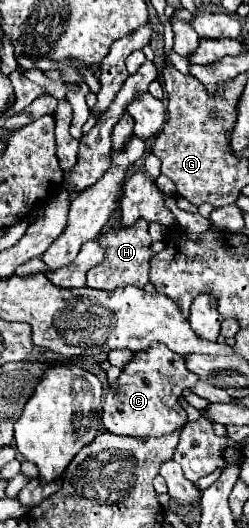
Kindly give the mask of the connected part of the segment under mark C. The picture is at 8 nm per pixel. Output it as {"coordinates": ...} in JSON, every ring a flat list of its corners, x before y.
{"coordinates":[[162,344,150,346,150,350,138,352,132,362,122,370,118,378,118,386,108,390,102,404,102,424,108,432,120,436,134,436,134,438,156,438,172,434,180,430,188,416,178,404,184,388,192,388,198,384,199,376,186,368,182,356,166,350]]}

